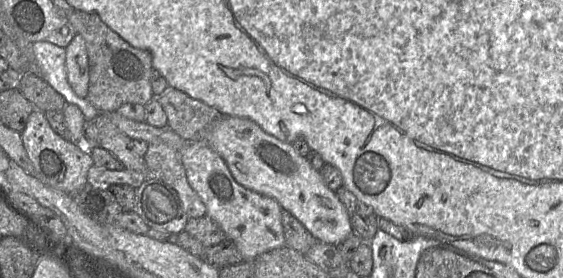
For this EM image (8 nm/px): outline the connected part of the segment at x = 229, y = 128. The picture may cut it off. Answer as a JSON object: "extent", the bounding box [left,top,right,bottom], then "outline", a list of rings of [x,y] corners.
{"extent":[206,115,353,246],"outline":[[[228,115],[220,117],[214,123],[206,144],[225,160],[237,183],[276,200],[285,211],[292,214],[319,241],[318,243],[337,246],[353,233],[348,212],[337,194],[327,187],[319,171],[314,169],[307,158],[301,156],[292,144],[266,133],[250,119]]]}

